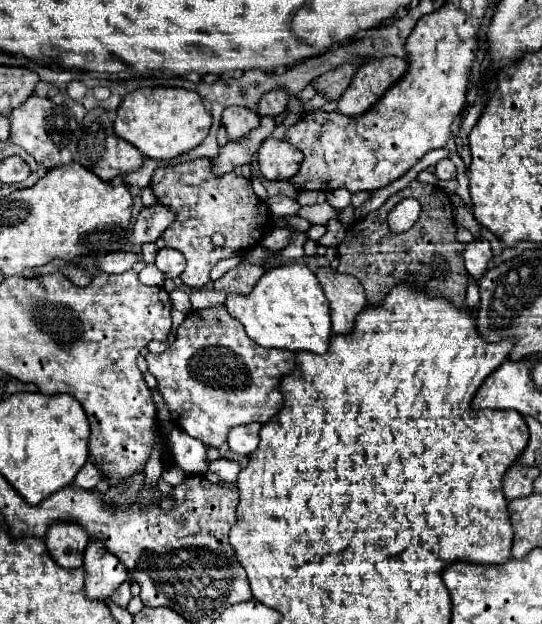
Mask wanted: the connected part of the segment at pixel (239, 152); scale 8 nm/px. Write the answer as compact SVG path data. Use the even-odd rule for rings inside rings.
M261 117L261 125L257 129L251 129L245 137L237 141L229 141L225 147L221 147L219 155L213 159L215 163L215 173L227 173L233 171L235 167L253 163L257 149L261 143L275 131L277 119L275 117Z

